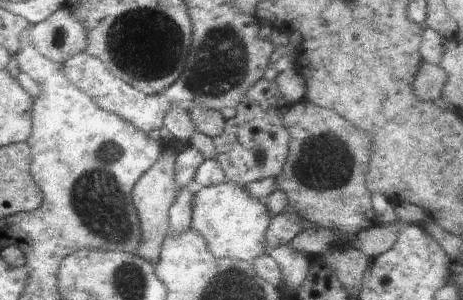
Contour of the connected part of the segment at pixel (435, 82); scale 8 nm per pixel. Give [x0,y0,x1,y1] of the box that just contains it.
[413,61,447,102]

